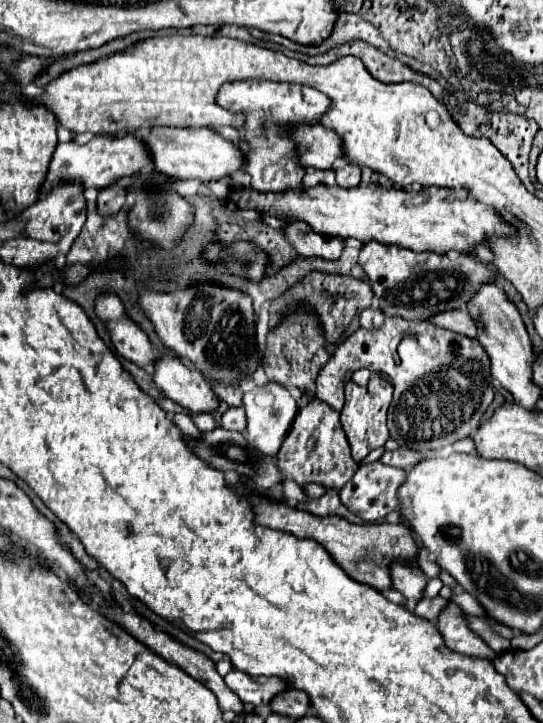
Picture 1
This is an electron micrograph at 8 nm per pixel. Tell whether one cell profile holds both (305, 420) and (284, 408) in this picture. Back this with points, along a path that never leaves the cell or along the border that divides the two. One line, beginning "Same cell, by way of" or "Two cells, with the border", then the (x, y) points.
Two cells, with the border (276, 456), (293, 425), (299, 408)

